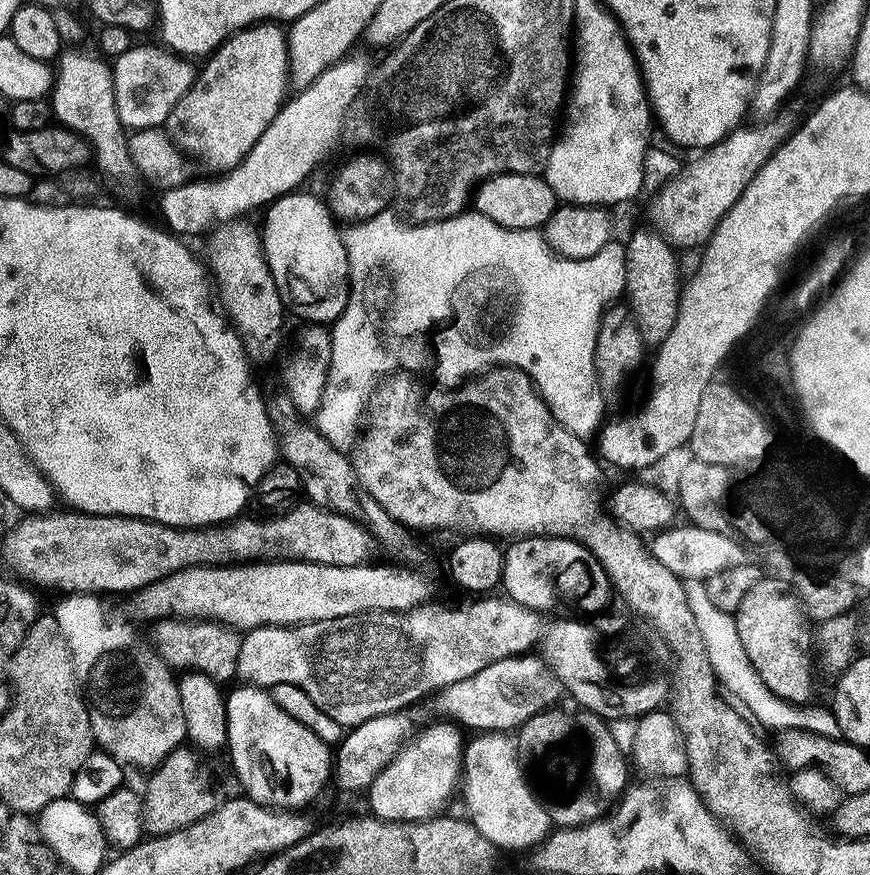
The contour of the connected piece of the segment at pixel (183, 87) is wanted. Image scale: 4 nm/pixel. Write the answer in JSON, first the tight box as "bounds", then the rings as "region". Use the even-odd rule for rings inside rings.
{"bounds":[111,43,196,129],"region":[[[137,43],[126,54],[115,57],[111,65],[112,93],[118,118],[125,129],[158,128],[168,123],[174,106],[196,79],[193,61],[163,46]]]}

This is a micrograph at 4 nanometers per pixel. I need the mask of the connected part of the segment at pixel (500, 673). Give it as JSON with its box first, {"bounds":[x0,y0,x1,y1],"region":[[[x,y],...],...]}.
{"bounds":[431,655,562,734],"region":[[[516,655],[502,658],[501,661],[496,661],[492,658],[487,661],[488,664],[482,665],[477,672],[472,672],[469,676],[461,675],[450,686],[440,689],[439,692],[431,697],[432,708],[440,715],[437,717],[451,718],[464,730],[477,728],[475,731],[480,734],[489,732],[508,734],[513,730],[520,729],[530,718],[547,713],[549,709],[556,706],[551,706],[551,704],[559,702],[560,692],[562,696],[562,685],[547,660],[539,655],[536,655],[537,657],[534,655]]]}

